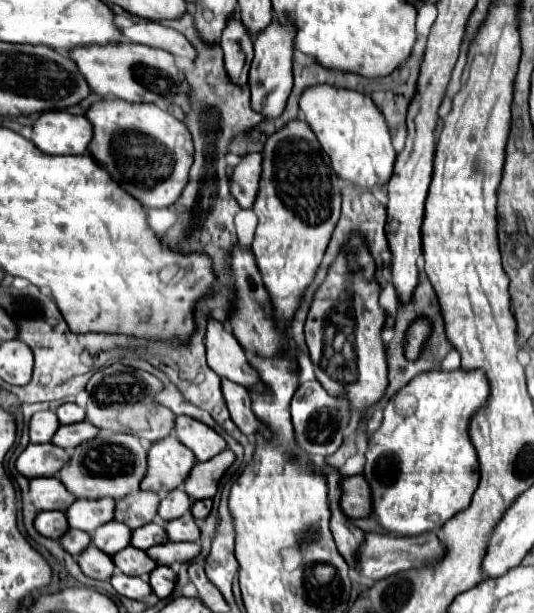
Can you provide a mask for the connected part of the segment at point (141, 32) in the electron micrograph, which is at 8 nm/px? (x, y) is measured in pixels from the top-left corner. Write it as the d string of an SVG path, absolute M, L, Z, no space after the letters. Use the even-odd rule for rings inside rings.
M137 22L129 28L121 28L121 34L123 34L123 40L135 42L135 44L161 48L171 52L173 56L195 58L195 50L187 42L187 38L173 28L161 26L159 22Z

